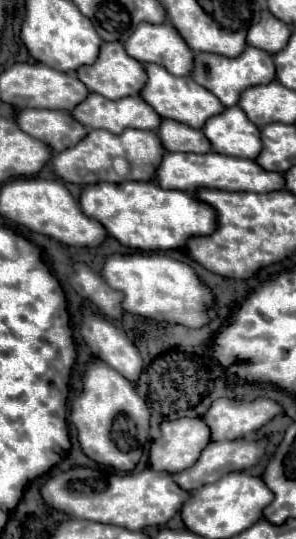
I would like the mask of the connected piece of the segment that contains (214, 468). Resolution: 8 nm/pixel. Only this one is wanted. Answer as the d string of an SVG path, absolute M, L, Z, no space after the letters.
M237 438L237 440L211 442L191 468L175 474L175 482L185 490L197 490L203 484L215 482L229 472L241 472L253 468L261 462L265 446L267 438L263 440Z

